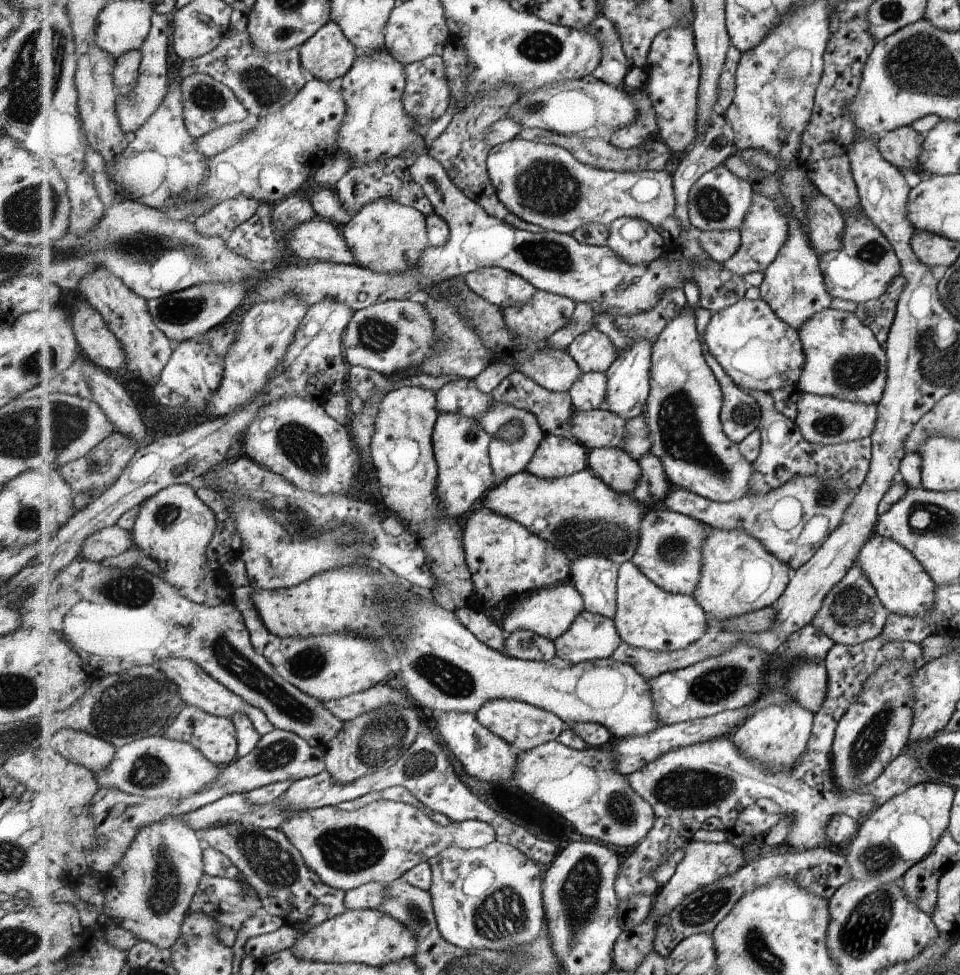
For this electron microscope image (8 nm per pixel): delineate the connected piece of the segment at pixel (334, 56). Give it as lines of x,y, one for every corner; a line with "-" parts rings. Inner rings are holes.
333,20
299,50
307,75
325,81
345,77
359,57
352,41

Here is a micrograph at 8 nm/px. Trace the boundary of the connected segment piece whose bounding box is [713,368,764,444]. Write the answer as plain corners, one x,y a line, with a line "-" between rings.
723,368
713,370
721,380
724,394
722,421
724,432
736,444
743,443
754,431
760,429
763,414
759,402
749,392
741,389

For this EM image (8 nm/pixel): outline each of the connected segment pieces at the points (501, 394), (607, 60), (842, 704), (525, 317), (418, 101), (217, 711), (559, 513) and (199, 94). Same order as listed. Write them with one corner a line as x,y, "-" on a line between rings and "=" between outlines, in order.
514,371
503,379
503,383
492,393
493,398
499,403
503,402
517,409
522,409
537,416
546,435
556,435
567,439
575,439
570,421
574,418
574,405
570,393
549,391
540,386
533,378
522,371
=
601,15
585,31
602,45
602,60
594,78
615,87
624,87
631,65
614,23
=
884,632
881,636
876,637
875,639
866,641
865,643
860,643
859,645
845,645
837,643
836,646
829,652
829,655
826,657
825,664
828,669
828,682
829,689
827,690
827,697
825,703
821,706
819,713
816,714
816,718
814,721
814,728
812,731
811,739
808,743
807,751
797,760
797,763
793,766
793,769
789,769
788,771
778,771
777,769
773,769
769,767
769,764
761,763
757,760
756,757
746,756
743,749
740,749
737,745
734,744
734,741
730,736
713,738
709,741
704,741
695,745
690,745
684,748
674,749
673,751
667,752
663,754
658,760
647,764
642,770
636,771
628,776
629,783
632,785
632,788
635,789
640,796
643,796
645,800
647,800
654,809
656,813
656,824
652,829
652,832
639,844
639,846
635,849
634,853
629,856
625,862
623,862
620,867
620,875
619,879
616,881
616,892
618,895
618,899
621,901
628,900
630,897
634,895
651,895
656,896
658,892
661,890
661,885
659,885
655,878
652,878
652,875
656,872
658,867
661,867
663,864
668,862
668,859
680,849
684,849
687,844
693,841
693,836
695,836
695,832
700,830
701,824
703,822
707,822
711,817
717,817
721,820
721,822
725,826
726,831
726,841
738,848
744,849
752,842
753,837
767,837
771,829
776,828
777,824
780,824
783,820
792,819
792,828
785,840
785,846
791,846
793,849
796,849
797,852
801,851
813,851
815,849
825,849
828,841
828,827
829,824
834,820
838,815
848,815
853,819
856,819
858,822
863,822
876,808
875,798
872,795
860,794
855,791
844,793
844,790
840,788
840,786
836,783
834,778
833,764
832,764
832,747
834,741
836,740
836,731
838,730
838,725
841,723
841,720
845,717
847,710
859,700
860,695
864,692
865,684
868,683
868,679
886,662
894,659
901,659
903,654
903,644
901,641
885,641
883,638
=
537,289
535,295
523,305
503,310
504,320
517,339
545,341
572,322
576,303
568,297
=
441,54
406,66
408,84
404,91
404,110
421,124
439,120
451,104
446,63
=
170,659
165,663
158,663
161,668
173,680
180,689
180,696
185,705
195,706
212,716
219,716
233,719
239,714
247,716
255,726
255,729
261,734
261,737
269,735
274,730
273,724
265,715
263,710
251,705
245,698
238,696
236,693
230,692
221,682
212,678
199,664
193,663
186,659
=
589,467
569,477
557,479
543,479
528,471
521,472
497,484
487,496
484,496
479,505
485,505
494,512
517,520
529,532
565,552
569,561
573,563
582,557
596,555
612,561
617,569
632,561
636,555
641,541
642,524
648,512
648,507
637,501
632,494
617,492
=
193,74
187,79
183,79
180,84
184,92
186,125
189,133
197,140
219,128
244,122
252,116
229,86
207,74

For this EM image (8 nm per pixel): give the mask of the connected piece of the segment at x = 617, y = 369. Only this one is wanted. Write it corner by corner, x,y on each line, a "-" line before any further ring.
641,334
638,338
629,349
626,349
618,356
607,372
609,389
604,406
627,420
641,417
647,412
652,390
652,355
655,340
653,335

